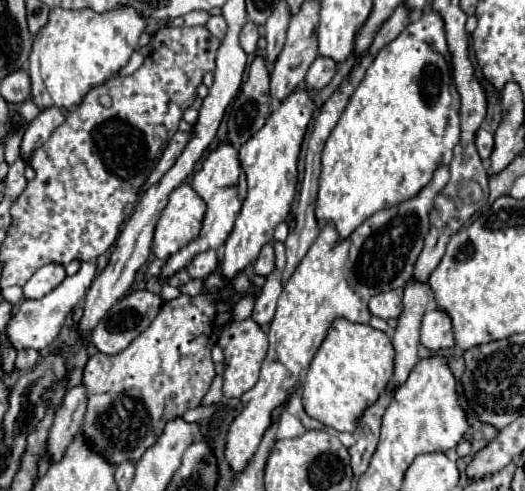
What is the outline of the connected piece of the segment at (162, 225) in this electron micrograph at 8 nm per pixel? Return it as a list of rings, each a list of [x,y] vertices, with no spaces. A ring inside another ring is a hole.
[[[181,184],[169,196],[169,204],[159,216],[153,240],[153,254],[159,260],[167,260],[179,248],[189,244],[199,236],[201,220],[205,216],[205,202],[189,186]],[[157,242],[157,246],[155,246]]]

